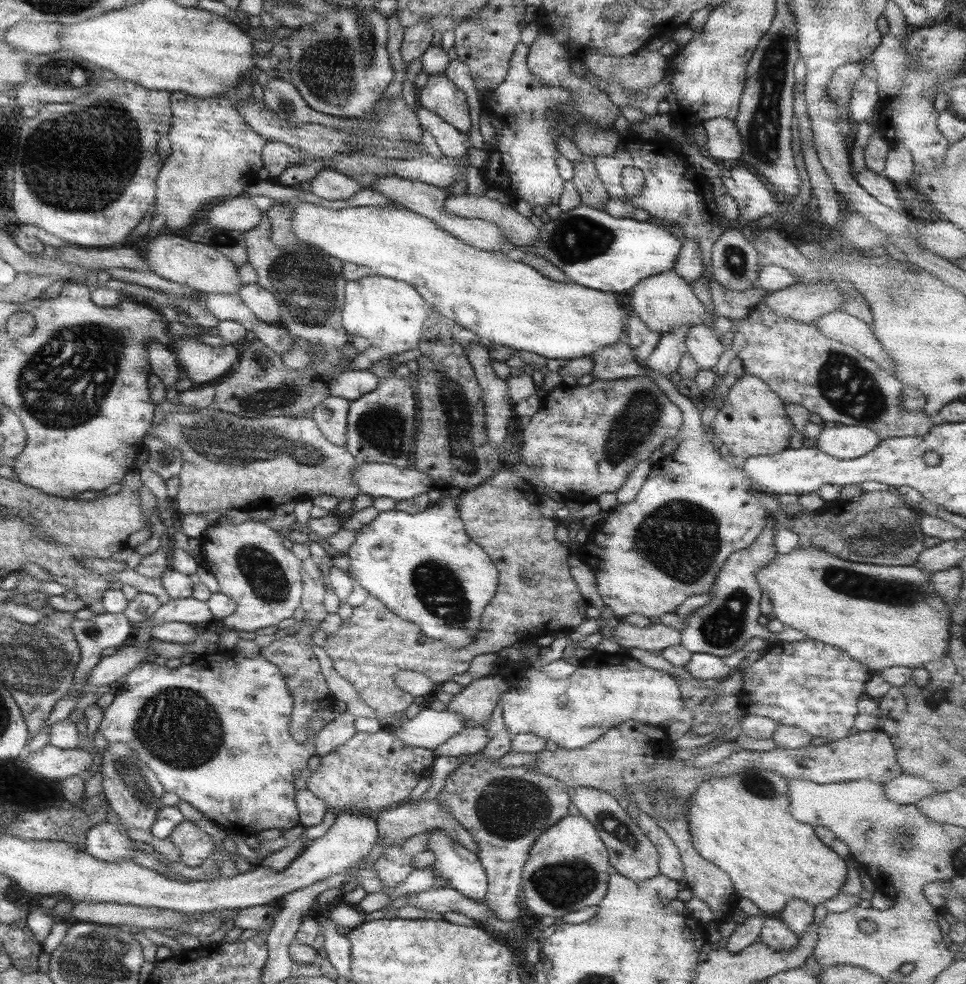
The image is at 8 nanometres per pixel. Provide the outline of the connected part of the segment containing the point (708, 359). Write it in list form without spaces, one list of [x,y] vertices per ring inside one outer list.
[[[690,325],[686,331],[685,345],[687,353],[702,370],[715,370],[715,366],[723,353],[714,326]]]

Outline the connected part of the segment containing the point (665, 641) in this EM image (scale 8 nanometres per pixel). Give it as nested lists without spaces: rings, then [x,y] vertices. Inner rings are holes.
[[[619,620],[614,628],[613,638],[626,650],[638,648],[658,655],[670,646],[680,645],[681,631],[663,623],[638,628]]]

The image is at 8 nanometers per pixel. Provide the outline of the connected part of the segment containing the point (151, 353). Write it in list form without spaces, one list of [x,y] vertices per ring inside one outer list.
[[[151,340],[151,342],[147,344],[147,351],[151,372],[154,373],[167,388],[174,387],[180,378],[180,371],[178,371],[179,364],[172,355],[172,351],[168,349],[168,346],[164,346],[164,344],[160,344],[155,340]]]

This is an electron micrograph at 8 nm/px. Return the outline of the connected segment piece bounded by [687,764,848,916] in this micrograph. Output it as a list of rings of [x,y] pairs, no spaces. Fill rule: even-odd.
[[[748,764],[747,768],[742,768],[741,772],[733,774],[733,776],[715,776],[706,782],[703,782],[696,793],[690,799],[688,822],[690,834],[694,848],[702,855],[702,858],[713,862],[720,870],[723,870],[733,882],[735,892],[740,898],[748,898],[761,910],[763,914],[777,915],[784,910],[786,903],[792,899],[803,900],[810,903],[812,906],[817,906],[819,903],[825,903],[830,898],[837,896],[840,888],[846,882],[846,874],[848,868],[846,861],[839,854],[836,854],[829,846],[826,846],[817,836],[813,826],[794,820],[791,815],[790,797],[786,778],[782,778],[779,774],[764,770],[763,768],[755,768],[753,764]]]

